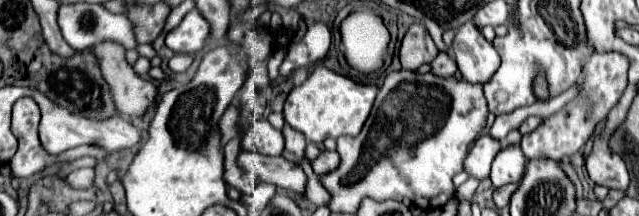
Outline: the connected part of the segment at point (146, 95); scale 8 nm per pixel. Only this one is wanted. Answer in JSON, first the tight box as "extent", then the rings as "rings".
{"extent":[92,40,156,116],"rings":[[[106,40],[92,46],[96,60],[100,64],[102,78],[110,86],[114,104],[118,110],[130,116],[142,116],[156,98],[156,88],[144,82],[126,62],[126,50],[122,44]]]}

